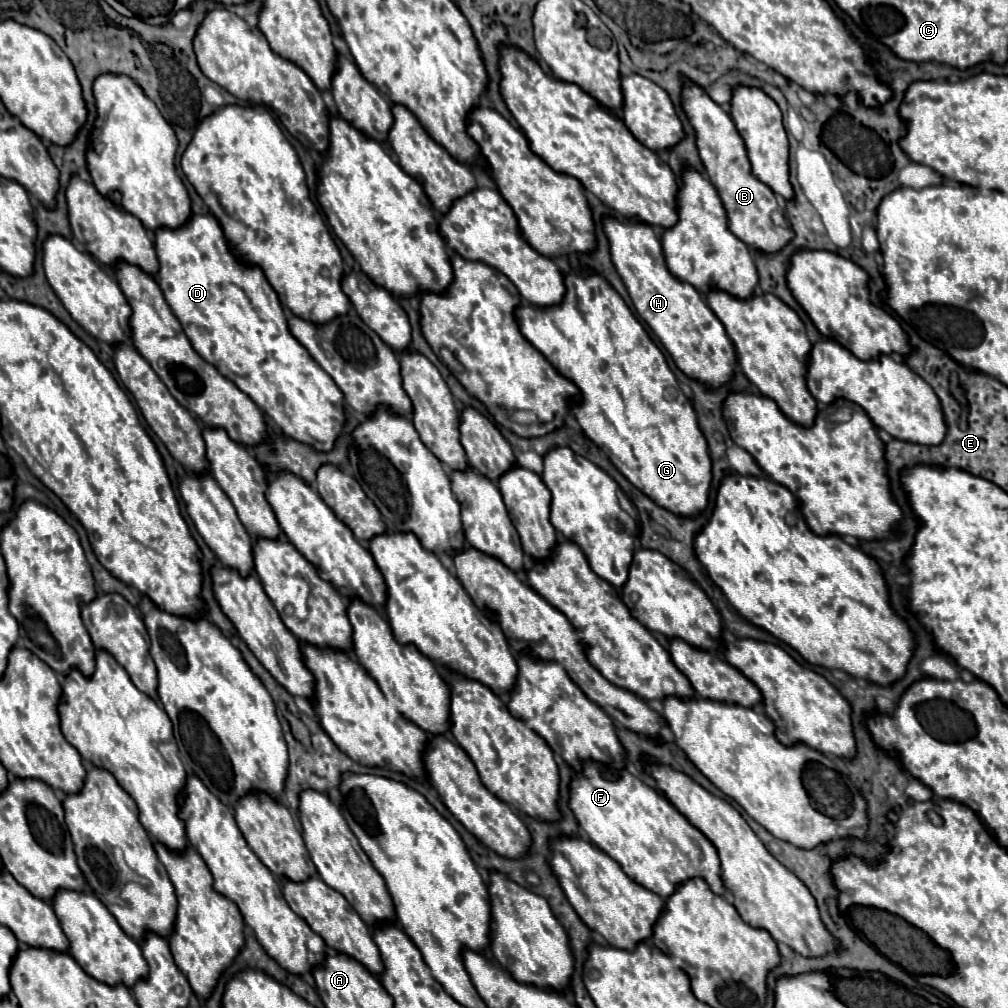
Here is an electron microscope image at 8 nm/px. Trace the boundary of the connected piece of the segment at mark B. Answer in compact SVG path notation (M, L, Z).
M684 80L682 106L684 106L684 112L690 120L690 124L696 130L696 146L698 146L702 164L706 168L708 180L716 188L718 196L722 198L724 208L728 212L730 232L736 238L740 238L746 246L750 246L752 250L780 252L780 248L784 248L788 244L788 240L792 240L792 236L794 236L792 226L790 224L778 226L772 222L772 212L780 212L780 214L784 214L784 212L780 208L776 194L752 174L752 166L748 162L748 152L744 148L744 140L736 132L736 126L734 126L730 114L726 114L714 100L710 100L700 86L696 86L688 80Z

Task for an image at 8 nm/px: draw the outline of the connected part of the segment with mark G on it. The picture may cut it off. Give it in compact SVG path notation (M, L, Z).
M576 272L566 274L566 298L552 308L520 306L516 310L522 334L542 356L582 392L582 402L574 406L572 414L586 432L586 436L606 452L610 462L624 474L632 486L652 496L660 508L676 512L676 516L698 516L708 508L712 484L712 460L708 444L698 426L692 404L682 394L676 376L666 364L664 354L650 340L644 326L634 318L616 290L598 274L586 278Z

